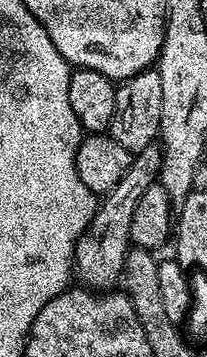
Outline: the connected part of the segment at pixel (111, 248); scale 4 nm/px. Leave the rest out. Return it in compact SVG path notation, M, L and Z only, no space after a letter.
M154 143L136 150L133 153L133 162L127 169L127 175L110 193L100 198L99 207L91 219L91 223L85 228L85 234L77 242L77 251L73 254L75 277L84 288L90 291L109 291L113 285L122 280L125 271L125 256L131 248L129 236L131 235L131 215L135 215L135 203L143 199L143 191L147 187L158 184L161 176L161 164L163 163L163 151L160 144Z

